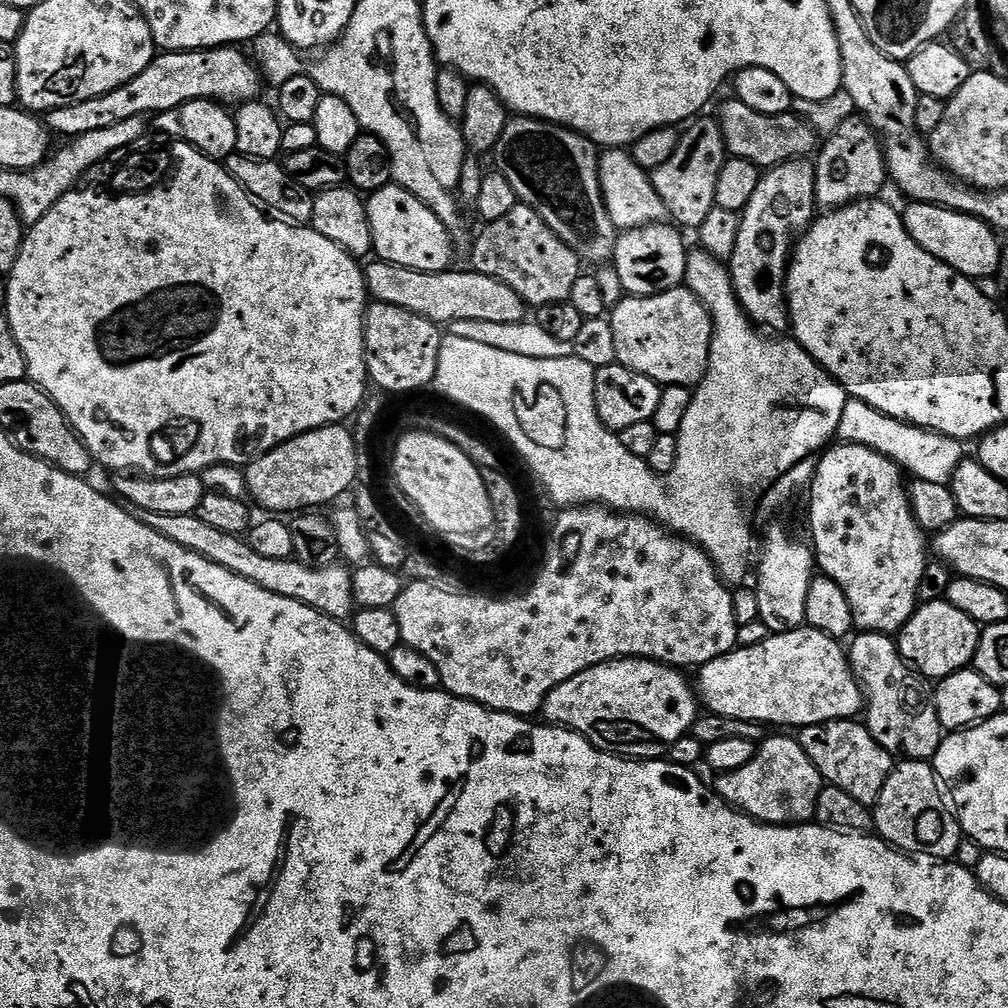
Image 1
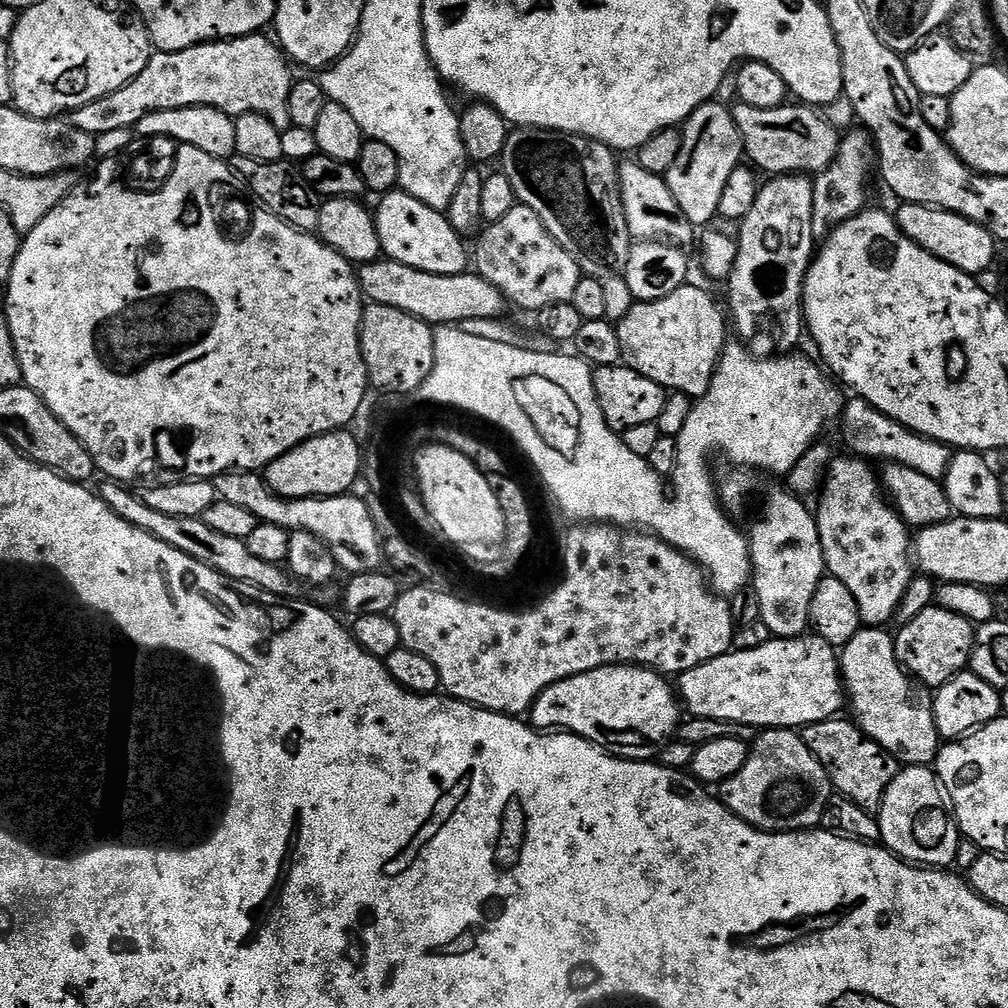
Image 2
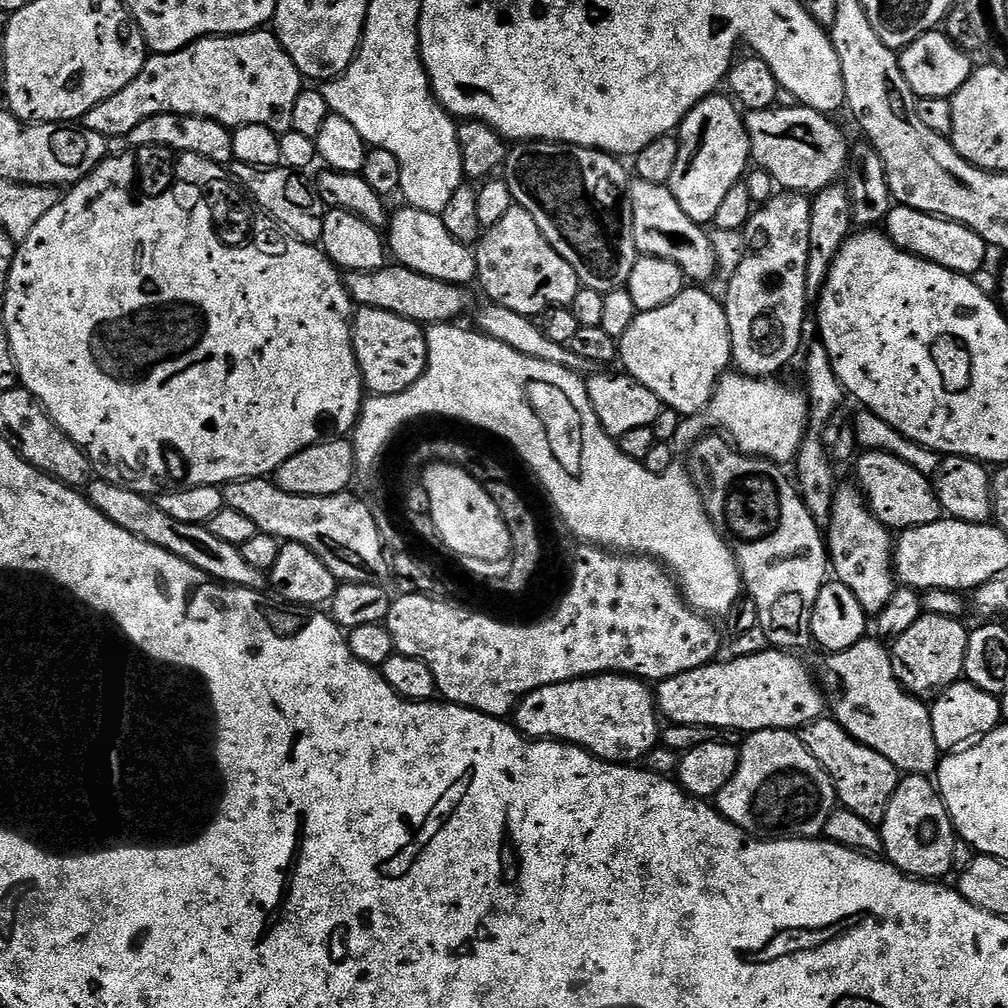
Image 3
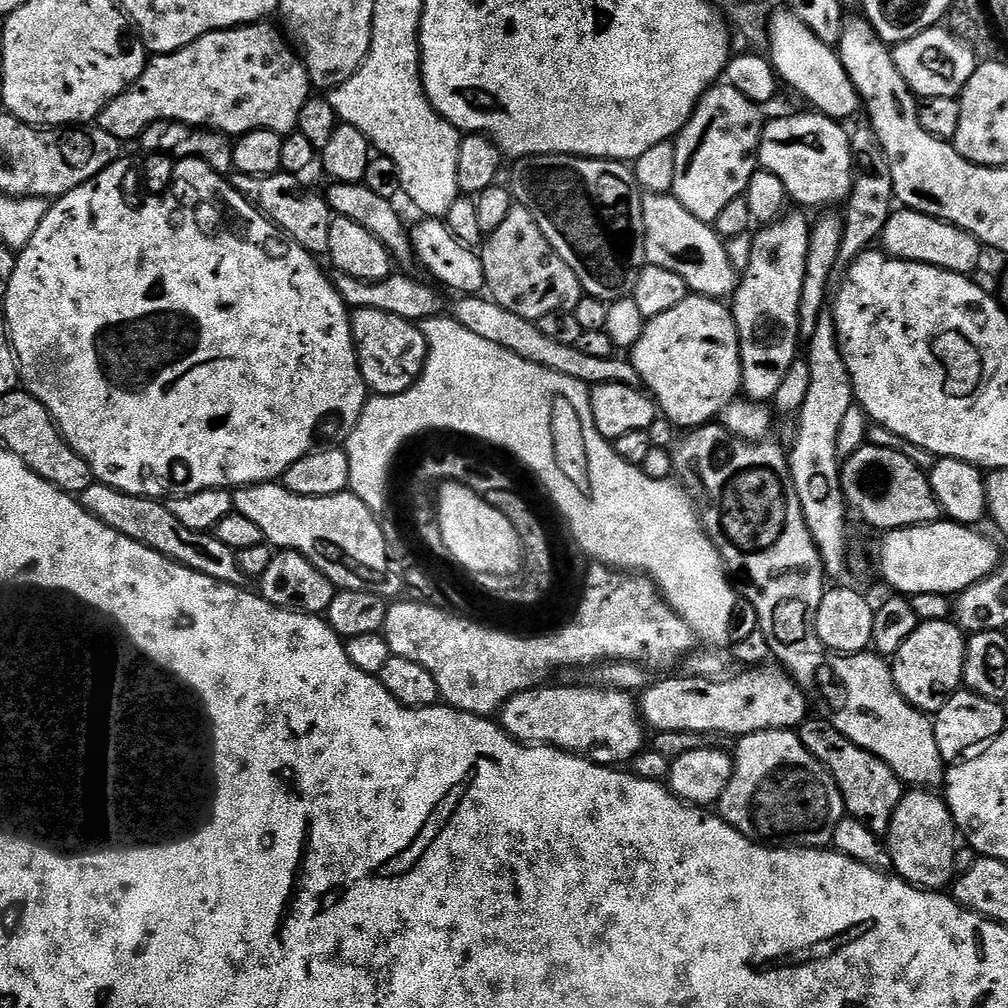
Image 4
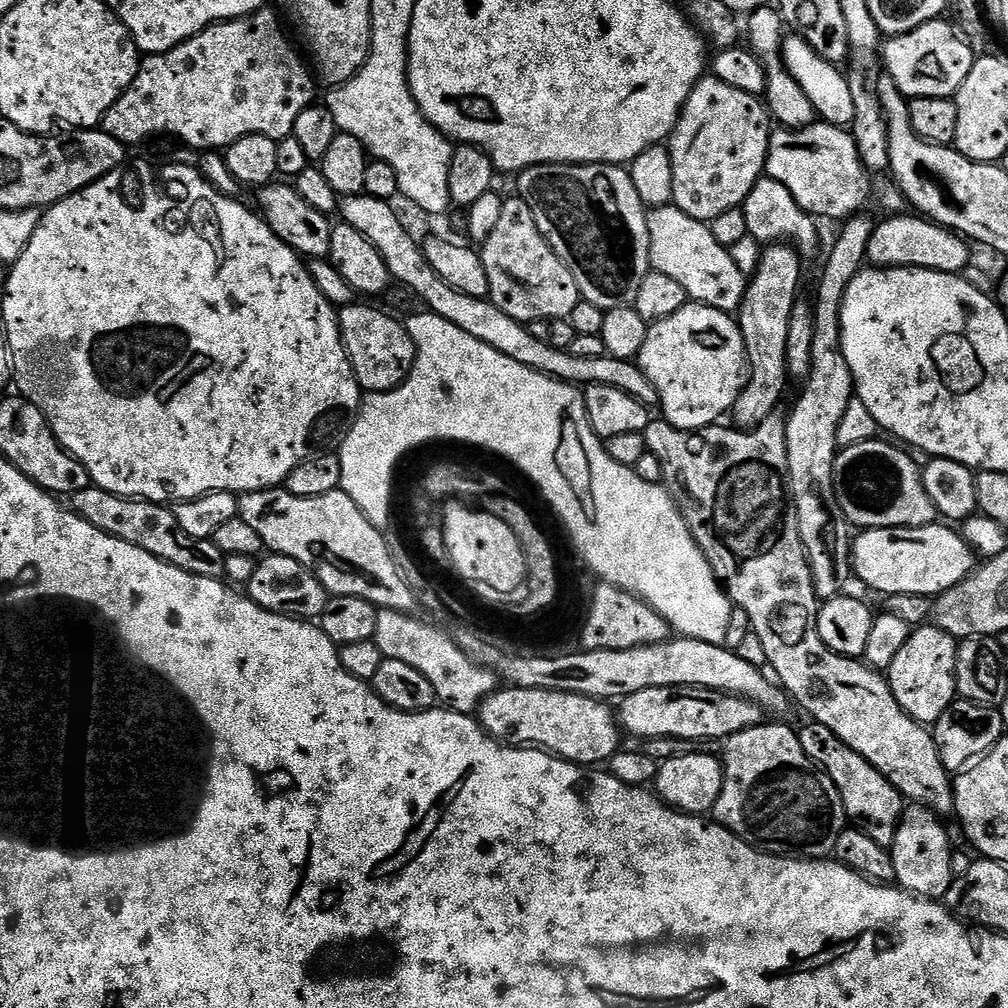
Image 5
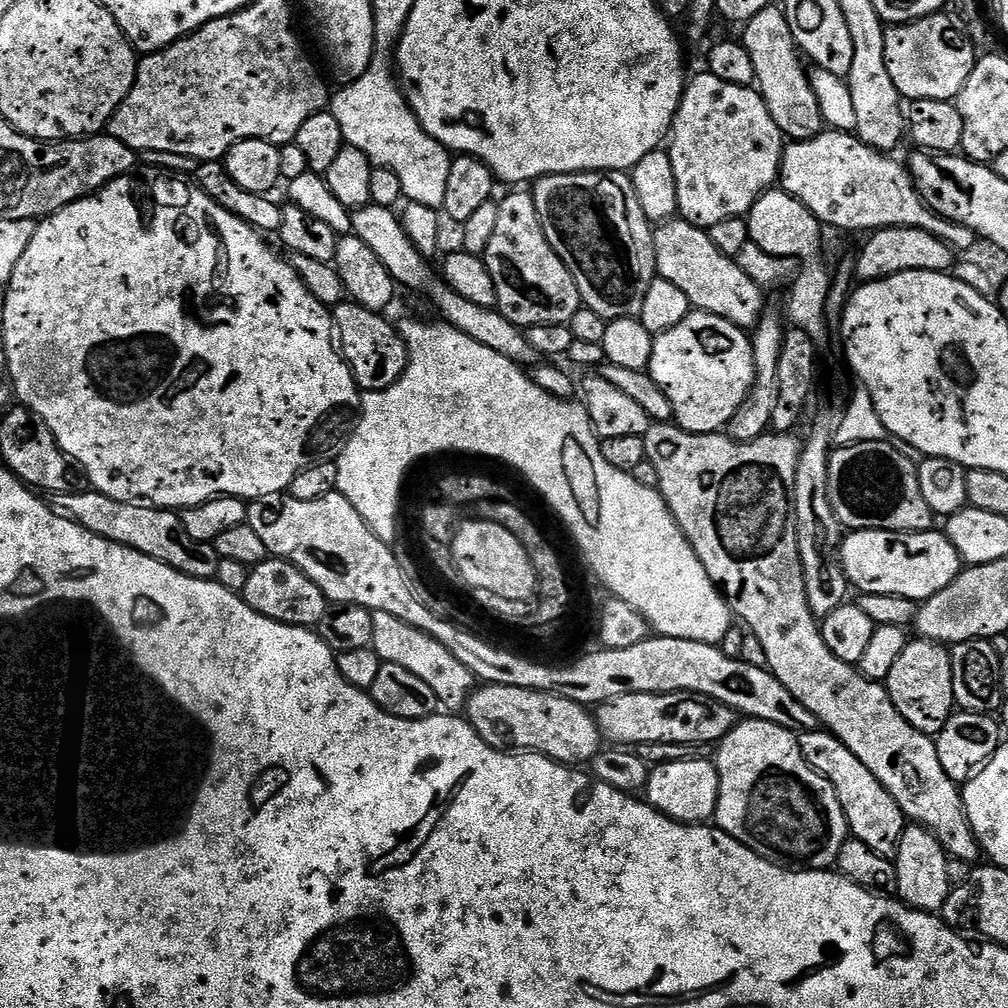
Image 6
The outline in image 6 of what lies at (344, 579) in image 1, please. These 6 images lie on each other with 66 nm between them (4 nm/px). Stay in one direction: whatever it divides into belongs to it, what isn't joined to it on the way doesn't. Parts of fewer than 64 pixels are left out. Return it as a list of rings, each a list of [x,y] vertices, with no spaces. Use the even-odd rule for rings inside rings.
[[[77,490],[56,494],[51,497],[50,503],[57,512],[90,530],[90,534],[98,534],[98,538],[106,538],[115,544],[138,550],[187,576],[203,580],[211,580],[215,577],[221,562],[215,543],[207,544],[198,542],[198,538],[190,538],[190,534],[186,534],[175,511],[153,508],[143,502],[115,500],[95,490],[87,491]]]

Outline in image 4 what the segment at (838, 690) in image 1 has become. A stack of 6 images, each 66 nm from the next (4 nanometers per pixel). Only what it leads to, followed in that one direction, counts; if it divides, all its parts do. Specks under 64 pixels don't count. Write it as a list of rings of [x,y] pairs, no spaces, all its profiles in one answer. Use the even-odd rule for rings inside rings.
[[[752,666],[727,678],[679,674],[673,680],[649,683],[638,696],[641,717],[653,733],[682,730],[739,738],[775,728],[799,729],[809,719],[810,701],[787,672],[768,667]]]

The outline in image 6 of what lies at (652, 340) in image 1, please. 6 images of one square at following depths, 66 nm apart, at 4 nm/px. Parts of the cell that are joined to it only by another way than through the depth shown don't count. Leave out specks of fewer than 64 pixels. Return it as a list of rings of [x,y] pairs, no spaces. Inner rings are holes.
[[[699,310],[689,311],[688,316],[670,330],[659,333],[652,342],[652,357],[646,369],[652,381],[670,398],[675,423],[688,432],[720,432],[742,406],[756,381],[756,363],[752,353],[749,333],[725,316],[715,316]]]

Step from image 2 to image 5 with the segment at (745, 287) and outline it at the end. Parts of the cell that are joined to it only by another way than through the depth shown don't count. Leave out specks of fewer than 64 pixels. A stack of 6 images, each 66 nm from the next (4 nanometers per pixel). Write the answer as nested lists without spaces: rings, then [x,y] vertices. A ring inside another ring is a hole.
[[[783,244],[767,245],[760,253],[760,263],[750,277],[744,303],[740,305],[738,323],[744,339],[746,383],[730,413],[735,427],[751,430],[773,415],[784,392],[784,380],[789,379],[786,362],[786,334],[790,334],[790,318],[798,299],[802,257],[795,248]]]

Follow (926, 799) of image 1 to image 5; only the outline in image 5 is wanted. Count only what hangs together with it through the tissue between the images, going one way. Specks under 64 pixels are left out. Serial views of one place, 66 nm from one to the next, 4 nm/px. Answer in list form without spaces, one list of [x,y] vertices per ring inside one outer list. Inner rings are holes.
[[[905,807],[904,816],[900,819],[900,825],[894,834],[894,842],[890,849],[896,884],[917,898],[937,902],[947,897],[954,879],[950,870],[950,858],[954,845],[940,820],[943,819],[929,808]]]

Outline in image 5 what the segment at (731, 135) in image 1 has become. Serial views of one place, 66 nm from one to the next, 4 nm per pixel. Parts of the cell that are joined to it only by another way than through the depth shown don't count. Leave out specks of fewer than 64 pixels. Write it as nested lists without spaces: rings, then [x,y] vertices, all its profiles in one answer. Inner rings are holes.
[[[814,122],[805,128],[777,127],[768,138],[768,163],[766,172],[771,179],[782,182],[790,194],[794,194],[794,202],[802,206],[814,218],[825,216],[828,220],[843,222],[849,216],[857,215],[860,208],[868,200],[868,179],[864,163],[860,160],[858,150],[854,146],[851,131],[834,124]]]

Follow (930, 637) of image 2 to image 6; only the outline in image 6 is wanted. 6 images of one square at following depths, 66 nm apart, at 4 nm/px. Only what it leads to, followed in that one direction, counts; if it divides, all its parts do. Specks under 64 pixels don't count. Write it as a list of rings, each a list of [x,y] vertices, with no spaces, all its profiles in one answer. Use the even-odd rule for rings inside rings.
[[[909,639],[902,654],[898,654],[898,662],[894,662],[894,670],[890,670],[886,687],[898,714],[902,714],[902,718],[906,718],[914,730],[934,738],[942,726],[946,726],[957,707],[951,651],[935,640]]]

